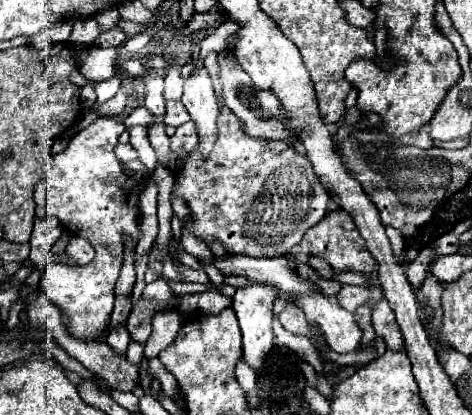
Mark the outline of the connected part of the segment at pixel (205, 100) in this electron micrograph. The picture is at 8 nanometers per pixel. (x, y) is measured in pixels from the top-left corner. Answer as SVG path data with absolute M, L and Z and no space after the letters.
M194 66L190 76L186 78L182 104L186 106L186 110L190 112L198 128L198 136L200 136L198 152L202 156L208 156L216 140L218 102L216 102L212 80L210 80L206 66Z

